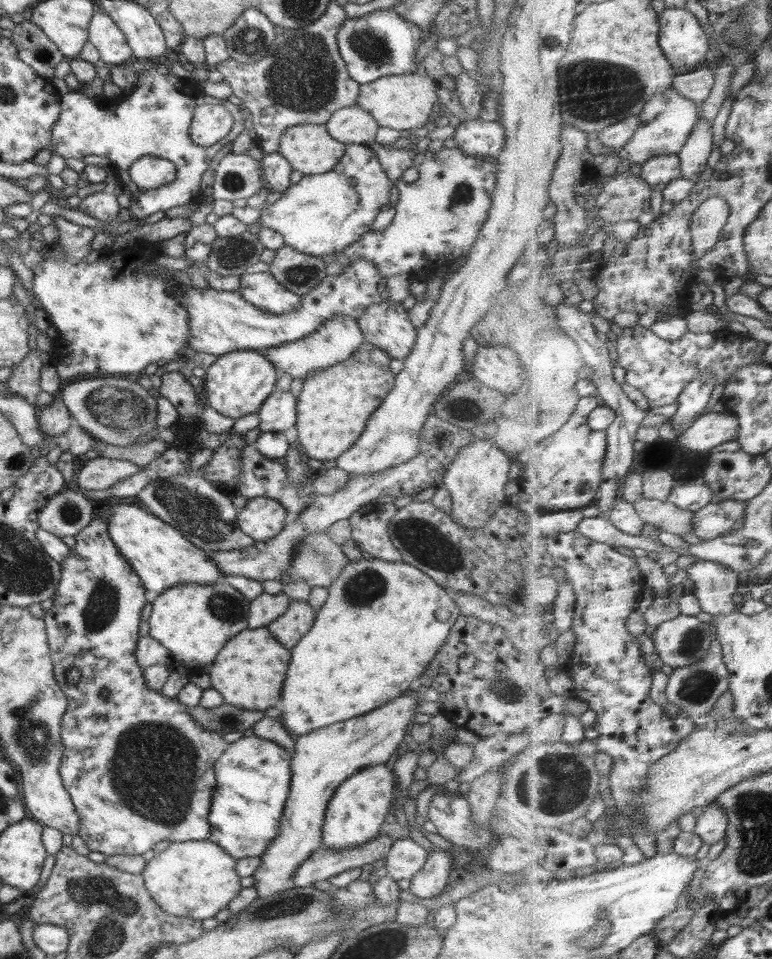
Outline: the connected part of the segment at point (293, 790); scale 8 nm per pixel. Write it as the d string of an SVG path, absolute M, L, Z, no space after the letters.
M406 690L398 698L369 713L310 731L295 737L291 755L292 771L290 790L278 834L259 857L261 865L255 870L254 888L258 898L269 898L295 889L294 875L298 867L317 849L323 846L322 827L325 821L327 802L334 791L351 774L369 766L386 763L398 744L404 740L406 726L417 713L416 691Z

